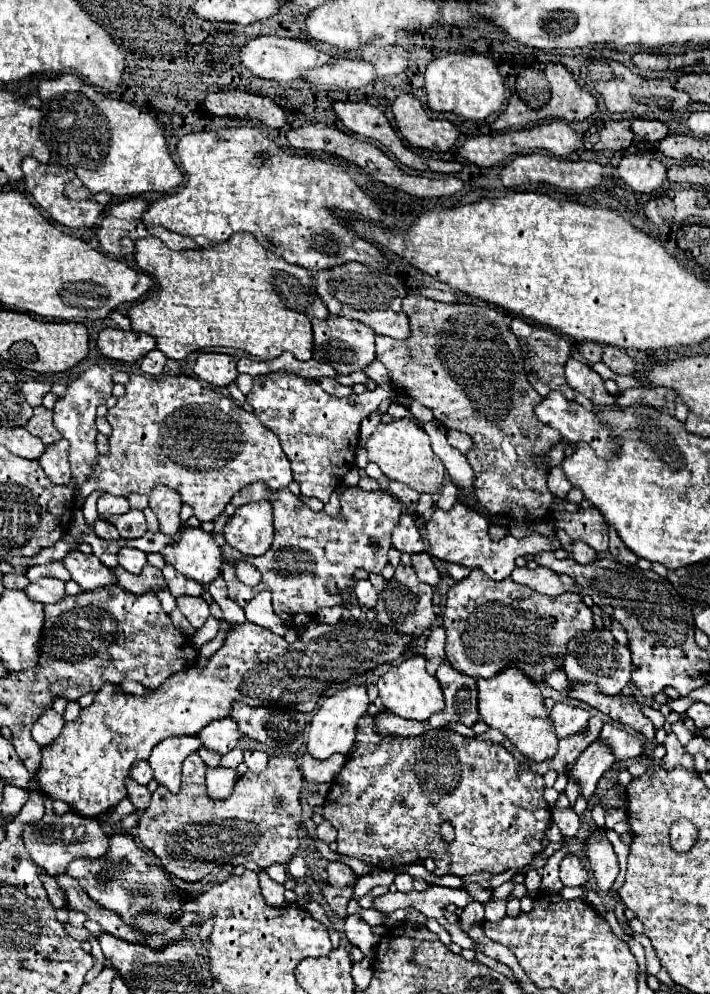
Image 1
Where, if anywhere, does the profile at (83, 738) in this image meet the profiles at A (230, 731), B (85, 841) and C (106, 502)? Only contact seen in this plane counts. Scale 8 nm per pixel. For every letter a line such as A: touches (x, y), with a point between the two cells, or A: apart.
A: touches (209, 722)
B: touches (82, 815)
C: apart

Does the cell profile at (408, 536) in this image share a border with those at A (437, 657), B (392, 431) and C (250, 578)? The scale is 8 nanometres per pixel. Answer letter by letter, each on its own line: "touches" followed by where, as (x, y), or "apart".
A: apart
B: apart
C: apart

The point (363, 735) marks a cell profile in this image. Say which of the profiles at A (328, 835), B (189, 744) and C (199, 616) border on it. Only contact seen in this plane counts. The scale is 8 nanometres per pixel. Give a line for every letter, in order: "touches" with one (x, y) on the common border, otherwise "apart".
A: touches (332, 826)
B: apart
C: apart

